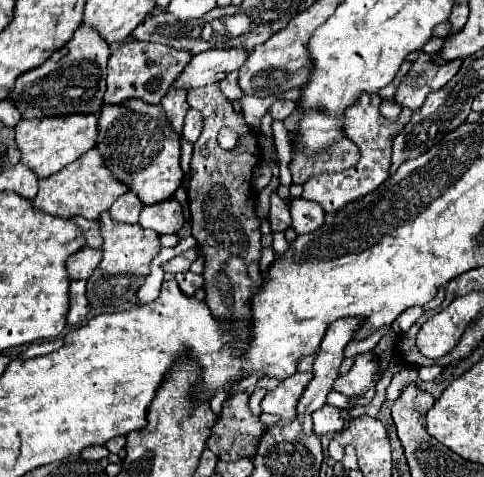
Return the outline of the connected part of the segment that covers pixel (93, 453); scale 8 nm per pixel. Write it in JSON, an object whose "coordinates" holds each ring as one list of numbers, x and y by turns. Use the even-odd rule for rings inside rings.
{"coordinates":[[98,445,98,447,88,447,88,449,84,449,82,453,82,459,104,459,104,457,108,457,108,449,104,447,104,445]]}

